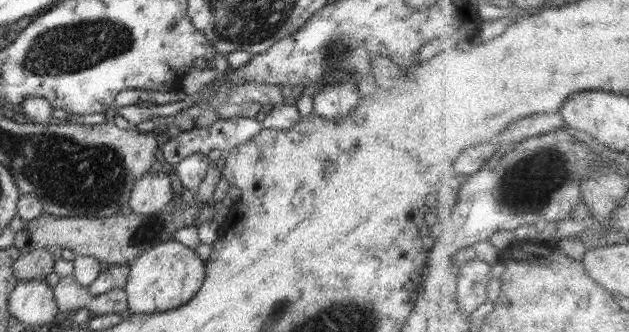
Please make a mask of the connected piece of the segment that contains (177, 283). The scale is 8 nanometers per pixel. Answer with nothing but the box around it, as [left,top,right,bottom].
[126,239,205,314]

